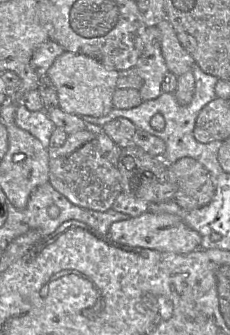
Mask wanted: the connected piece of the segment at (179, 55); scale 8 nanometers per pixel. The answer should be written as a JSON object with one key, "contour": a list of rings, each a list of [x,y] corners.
{"contour":[[[166,18],[157,27],[161,33],[161,51],[168,71],[179,77],[192,70],[195,61],[180,43],[170,21]]]}

